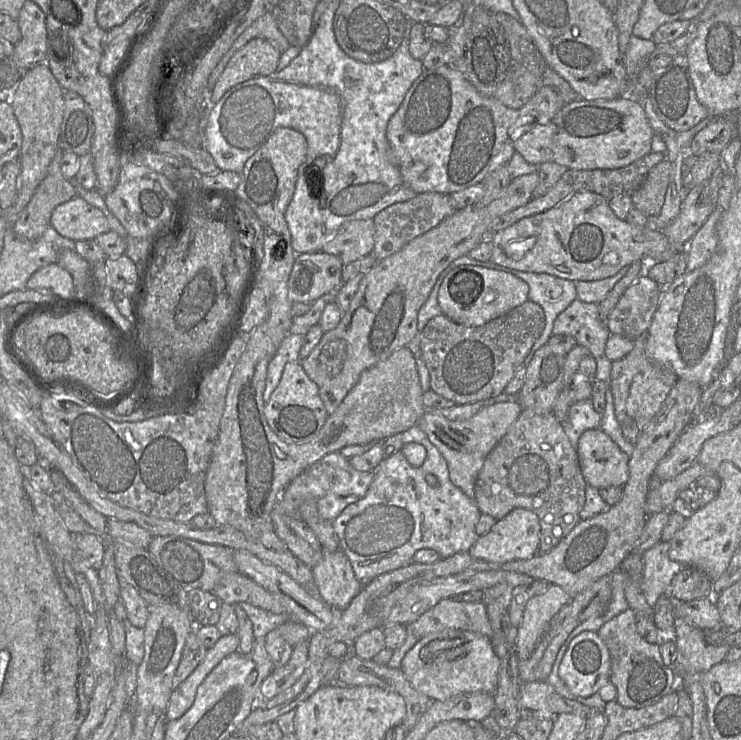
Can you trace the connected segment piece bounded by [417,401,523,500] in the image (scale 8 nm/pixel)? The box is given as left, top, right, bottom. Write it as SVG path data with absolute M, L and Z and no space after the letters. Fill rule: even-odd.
M518 401L494 403L483 407L469 419L451 421L441 414L426 410L417 425L427 434L448 465L451 482L475 500L475 482L487 455L517 420L522 407Z

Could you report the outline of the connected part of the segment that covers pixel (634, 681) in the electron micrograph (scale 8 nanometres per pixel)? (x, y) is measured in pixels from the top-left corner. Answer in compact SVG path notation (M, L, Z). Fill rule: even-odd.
M627 609L604 623L598 630L598 635L609 650L611 669L610 682L617 688L616 701L624 707L641 708L658 702L663 696L676 690L678 677L673 667L666 666L662 660L659 644L647 642L637 631L636 614Z

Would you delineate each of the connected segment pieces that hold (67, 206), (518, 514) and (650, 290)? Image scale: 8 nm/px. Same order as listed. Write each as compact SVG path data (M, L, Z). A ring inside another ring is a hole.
M78 195L53 210L50 225L58 234L73 241L94 240L110 231L104 214Z
M516 508L504 518L497 520L491 530L480 536L470 548L473 558L494 563L505 563L513 560L528 559L538 553L540 543L540 523L537 515L524 508Z
M645 273L625 290L610 312L606 325L610 334L635 339L644 337L657 309L662 287Z

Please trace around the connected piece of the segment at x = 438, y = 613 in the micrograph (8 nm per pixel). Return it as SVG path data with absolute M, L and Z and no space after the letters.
M454 598L439 601L418 619L406 625L420 640L435 632L446 629L472 631L491 637L492 627L485 604L481 602L460 602Z

